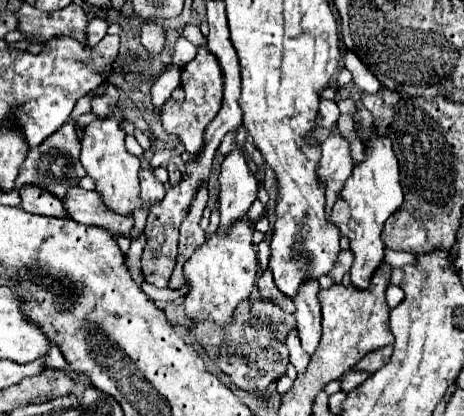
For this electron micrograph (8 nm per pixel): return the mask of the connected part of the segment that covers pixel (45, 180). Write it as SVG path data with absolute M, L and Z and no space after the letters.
M92 92L82 96L76 103L72 111L72 122L68 122L68 126L62 126L56 134L52 134L50 138L46 138L40 146L30 148L28 158L24 160L24 166L16 178L16 190L24 188L24 186L36 186L42 188L58 198L64 198L68 188L78 186L82 176L86 176L86 170L80 166L80 158L78 158L78 148L80 148L80 140L76 138L76 128L74 128L74 120L83 114L91 111Z

